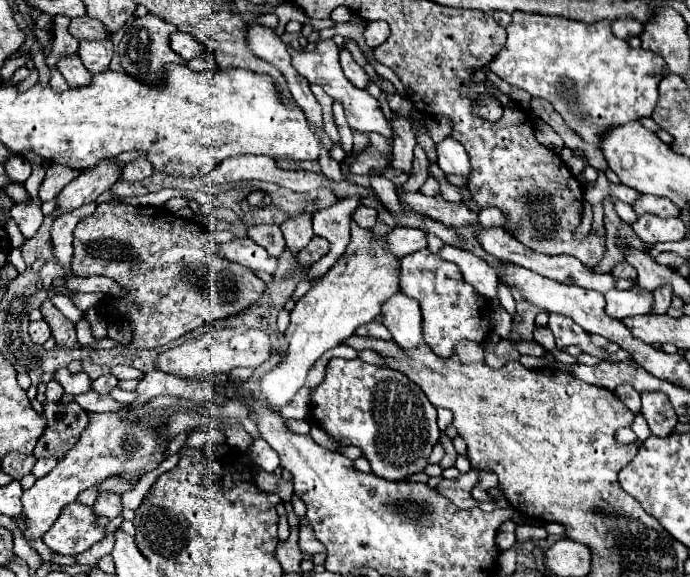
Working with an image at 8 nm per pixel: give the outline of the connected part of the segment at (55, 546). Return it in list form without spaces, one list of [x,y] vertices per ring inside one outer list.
[[[73,502],[61,510],[51,530],[43,534],[43,542],[53,552],[79,556],[103,536],[105,530],[95,526],[95,512],[89,506]]]

